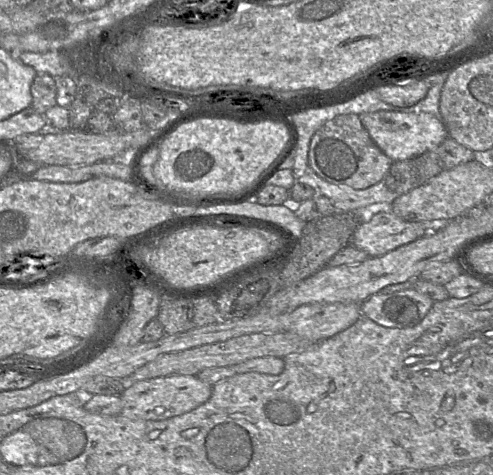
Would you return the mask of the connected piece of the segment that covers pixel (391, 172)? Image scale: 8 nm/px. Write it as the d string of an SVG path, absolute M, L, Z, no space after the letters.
M447 137L439 146L407 160L394 161L383 180L395 194L402 195L439 173L476 158L468 147Z

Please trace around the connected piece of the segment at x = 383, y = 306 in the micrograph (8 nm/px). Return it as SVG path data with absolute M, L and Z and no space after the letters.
M411 288L390 294L375 293L360 303L360 311L381 326L405 328L421 322L434 302Z

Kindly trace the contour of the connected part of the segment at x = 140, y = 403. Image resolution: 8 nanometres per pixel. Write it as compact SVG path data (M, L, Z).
M169 375L128 382L120 395L123 403L122 416L131 420L165 420L189 412L205 403L211 396L212 386L196 375Z

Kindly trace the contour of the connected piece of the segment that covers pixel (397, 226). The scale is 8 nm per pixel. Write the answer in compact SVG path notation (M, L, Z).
M382 210L362 215L351 245L365 251L370 257L382 256L435 229L440 227L432 223L406 221L391 210Z

